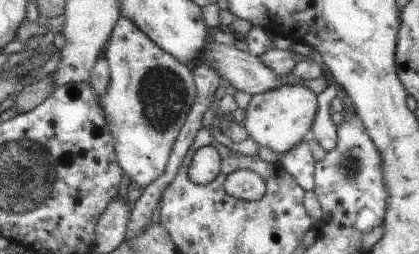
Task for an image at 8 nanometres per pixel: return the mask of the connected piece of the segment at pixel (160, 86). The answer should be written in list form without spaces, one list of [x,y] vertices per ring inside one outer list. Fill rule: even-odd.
[[[120,16],[112,28],[104,60],[109,66],[110,84],[106,88],[106,94],[102,96],[102,109],[115,143],[118,165],[131,181],[142,190],[146,190],[146,186],[152,186],[154,180],[158,180],[164,174],[174,142],[194,104],[197,96],[194,74],[186,64],[174,60],[168,52],[159,48],[146,34],[143,34],[134,22],[130,22],[130,18],[124,16]]]

